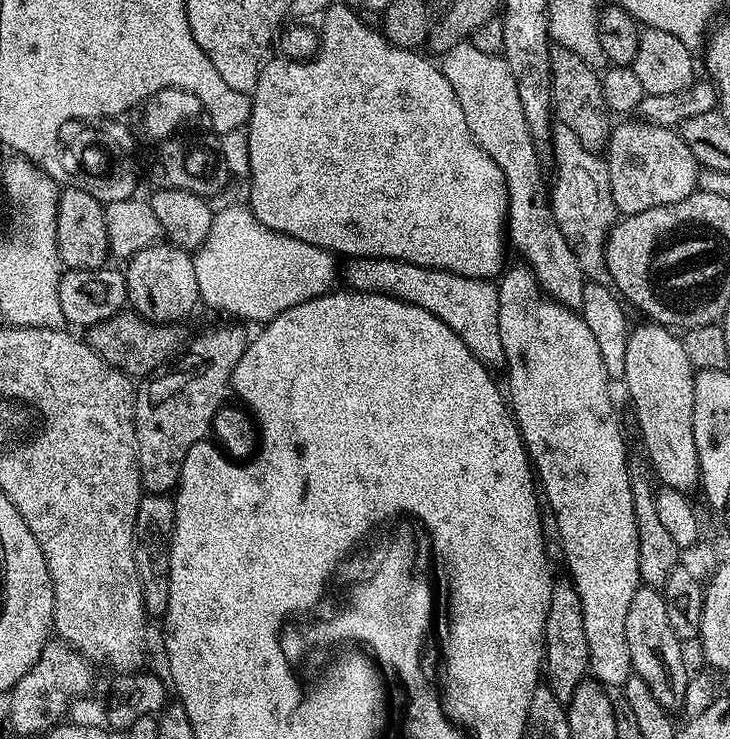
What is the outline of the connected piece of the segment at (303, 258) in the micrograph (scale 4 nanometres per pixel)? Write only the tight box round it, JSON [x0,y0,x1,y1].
[193,206,338,322]

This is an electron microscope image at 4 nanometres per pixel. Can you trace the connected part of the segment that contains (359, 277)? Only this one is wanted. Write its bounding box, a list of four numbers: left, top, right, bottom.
[342,256,504,364]

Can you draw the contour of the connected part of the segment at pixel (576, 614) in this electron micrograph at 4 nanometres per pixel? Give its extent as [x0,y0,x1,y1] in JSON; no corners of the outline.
[544,579,589,702]

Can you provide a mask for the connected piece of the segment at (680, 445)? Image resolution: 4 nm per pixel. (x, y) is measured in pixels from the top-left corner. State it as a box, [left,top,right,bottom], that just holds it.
[622,322,700,494]

